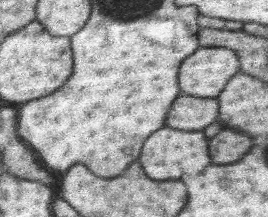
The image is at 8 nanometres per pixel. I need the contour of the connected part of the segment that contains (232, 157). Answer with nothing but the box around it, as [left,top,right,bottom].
[209,131,252,165]

